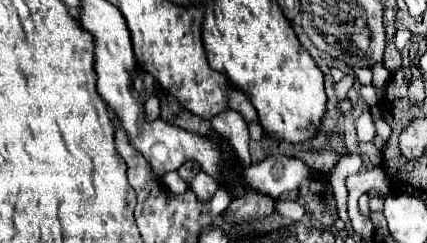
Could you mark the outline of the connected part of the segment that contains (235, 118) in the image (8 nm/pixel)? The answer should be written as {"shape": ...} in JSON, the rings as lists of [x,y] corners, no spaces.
{"shape":[[[229,109],[229,111],[221,113],[221,117],[217,115],[215,121],[211,121],[211,125],[217,129],[217,133],[221,137],[227,137],[227,141],[231,141],[231,145],[235,149],[235,157],[243,163],[243,167],[249,167],[251,165],[249,129],[247,129],[247,123],[243,121],[241,113]]]}

